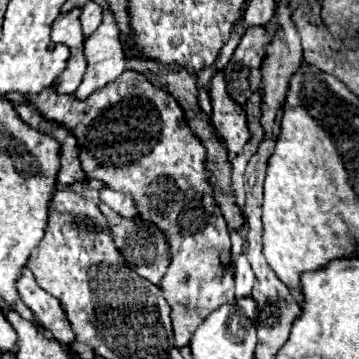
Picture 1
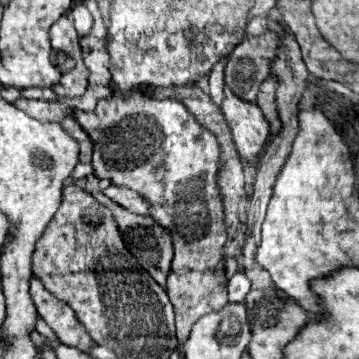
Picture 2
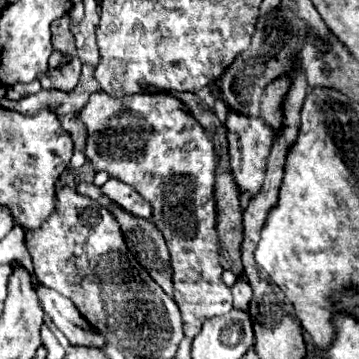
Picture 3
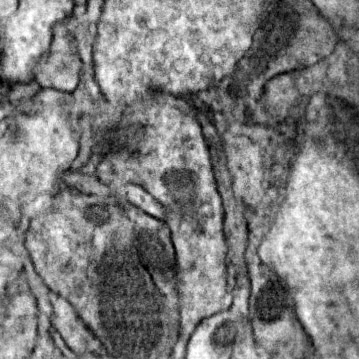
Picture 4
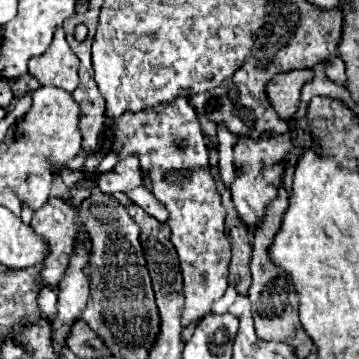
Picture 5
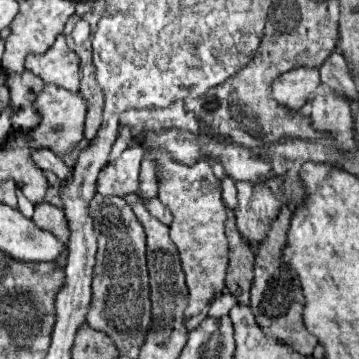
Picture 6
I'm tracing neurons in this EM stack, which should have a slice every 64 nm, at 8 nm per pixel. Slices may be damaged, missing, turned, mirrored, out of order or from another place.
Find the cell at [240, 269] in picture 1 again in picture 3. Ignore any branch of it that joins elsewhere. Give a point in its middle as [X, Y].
[242, 291]

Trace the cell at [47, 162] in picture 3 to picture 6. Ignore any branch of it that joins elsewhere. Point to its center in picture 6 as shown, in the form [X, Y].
[62, 115]

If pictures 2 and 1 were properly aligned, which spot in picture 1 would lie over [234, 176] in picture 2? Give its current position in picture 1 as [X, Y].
[227, 174]

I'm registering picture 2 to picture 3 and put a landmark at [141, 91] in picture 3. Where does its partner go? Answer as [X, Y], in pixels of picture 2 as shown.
[148, 96]

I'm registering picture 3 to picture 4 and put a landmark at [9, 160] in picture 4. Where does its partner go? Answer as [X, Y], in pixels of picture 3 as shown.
[5, 160]

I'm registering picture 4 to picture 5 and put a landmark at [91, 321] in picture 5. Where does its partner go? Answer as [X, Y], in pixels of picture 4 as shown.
[91, 321]

